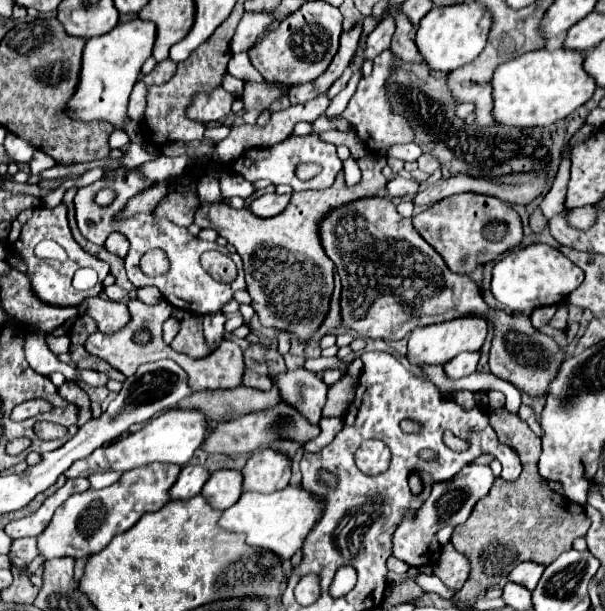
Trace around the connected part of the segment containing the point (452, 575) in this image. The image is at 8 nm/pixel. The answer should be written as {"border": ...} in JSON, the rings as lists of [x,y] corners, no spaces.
{"border":[[[447,542],[443,546],[443,562],[439,562],[439,566],[435,566],[435,574],[441,578],[441,582],[447,588],[461,590],[465,580],[469,578],[469,572],[471,572],[471,566],[469,566],[467,556],[457,552],[455,546],[451,542]]]}

